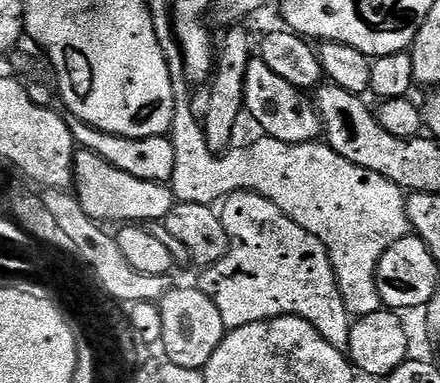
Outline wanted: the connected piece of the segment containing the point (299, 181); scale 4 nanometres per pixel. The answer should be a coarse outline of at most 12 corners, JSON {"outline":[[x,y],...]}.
{"outline":[[175,73],[176,200],[272,199],[325,245],[345,309],[411,231],[403,188],[323,141],[215,154]]}

